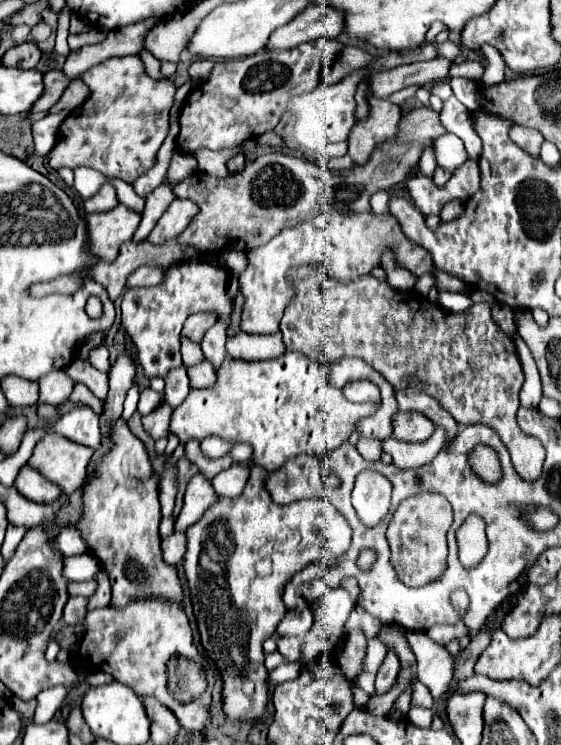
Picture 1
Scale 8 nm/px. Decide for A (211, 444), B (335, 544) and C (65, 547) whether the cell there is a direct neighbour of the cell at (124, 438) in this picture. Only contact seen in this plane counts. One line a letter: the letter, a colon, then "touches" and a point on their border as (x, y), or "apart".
A: apart
B: touches (181, 576)
C: touches (82, 537)

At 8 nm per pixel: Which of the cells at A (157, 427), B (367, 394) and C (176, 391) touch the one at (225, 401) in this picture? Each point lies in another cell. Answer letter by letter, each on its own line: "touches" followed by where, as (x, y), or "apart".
A: touches (170, 421)
B: touches (357, 402)
C: touches (183, 400)

